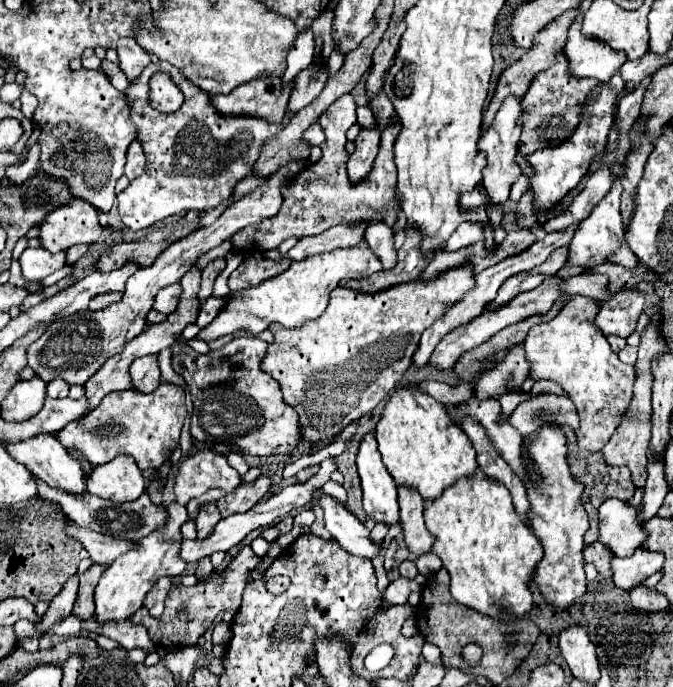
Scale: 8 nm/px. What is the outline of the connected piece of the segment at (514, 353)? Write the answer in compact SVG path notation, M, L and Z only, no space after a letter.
M512 346L508 354L494 362L492 368L480 372L478 380L474 382L474 398L488 400L500 398L508 392L522 394L520 386L530 376L530 362L526 358L524 346Z

